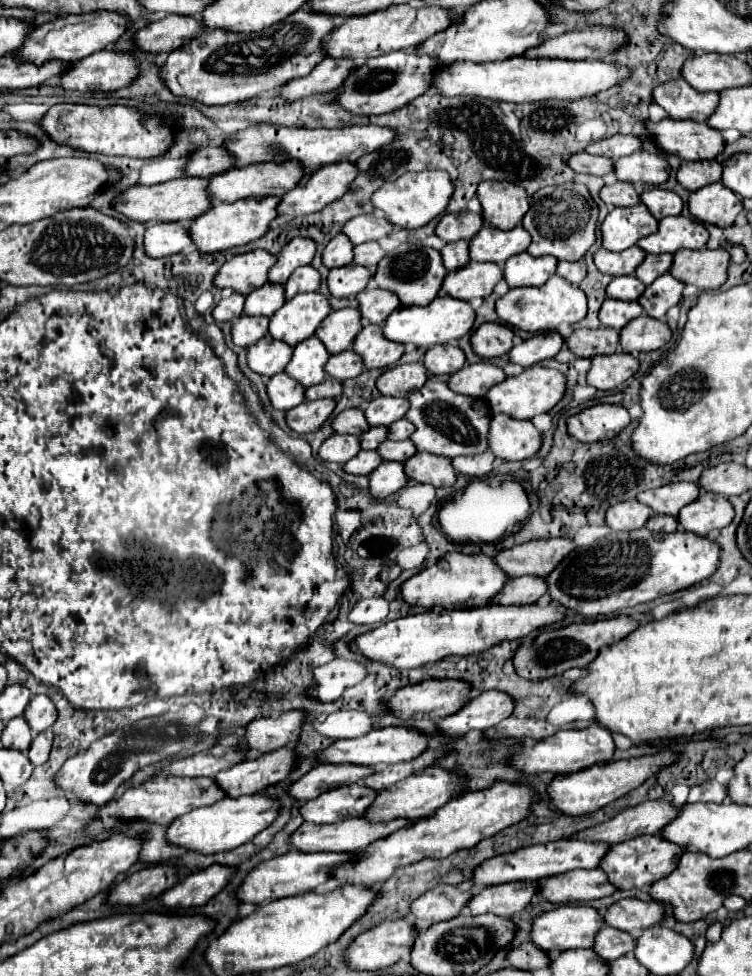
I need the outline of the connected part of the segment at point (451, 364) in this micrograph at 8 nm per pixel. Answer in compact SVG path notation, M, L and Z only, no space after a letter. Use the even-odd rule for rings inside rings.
M435 345L425 353L425 367L433 375L451 375L465 365L465 353L455 345Z

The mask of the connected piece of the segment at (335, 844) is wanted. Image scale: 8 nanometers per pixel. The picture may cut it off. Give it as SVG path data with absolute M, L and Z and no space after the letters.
M345 819L331 825L315 825L315 823L303 823L291 837L291 847L299 851L361 851L369 847L369 843L375 843L377 839L385 839L385 835L391 835L393 831L413 825L417 819L393 819L393 821L371 821L371 819Z

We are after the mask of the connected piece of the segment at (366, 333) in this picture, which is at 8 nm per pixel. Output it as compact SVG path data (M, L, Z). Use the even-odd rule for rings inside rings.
M365 325L353 341L353 351L365 359L367 369L395 365L405 353L405 345L389 343L389 339L381 335L381 327L383 325Z

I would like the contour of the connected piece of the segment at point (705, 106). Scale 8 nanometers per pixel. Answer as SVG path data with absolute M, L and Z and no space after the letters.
M685 79L667 81L655 87L653 99L669 113L669 117L691 119L697 123L705 123L719 103L717 93L699 93L697 89L689 87Z

